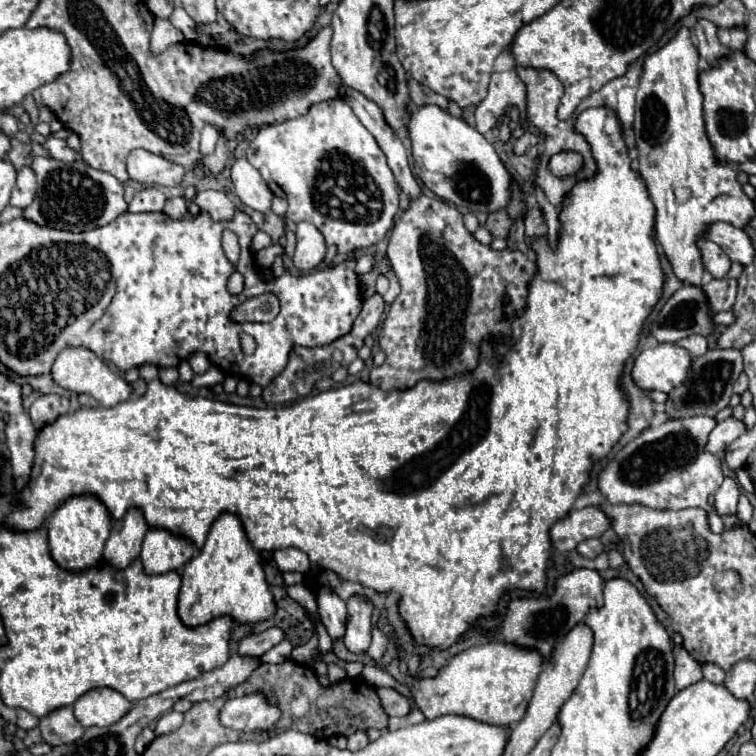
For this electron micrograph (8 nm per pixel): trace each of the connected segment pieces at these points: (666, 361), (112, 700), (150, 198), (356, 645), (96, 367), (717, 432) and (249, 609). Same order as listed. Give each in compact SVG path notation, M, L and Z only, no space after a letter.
M661 343L653 349L645 349L633 367L633 379L647 391L665 391L685 383L691 371L693 357L687 349L675 343Z
M109 687L91 689L73 703L75 719L83 727L107 727L117 723L129 709L131 703L119 691Z
M145 187L141 189L133 201L129 203L129 211L131 213L143 213L143 211L163 211L163 205L165 205L167 197L155 189L155 187Z
M353 595L347 599L347 631L343 643L353 653L363 653L371 645L373 603L367 597Z
M65 347L53 361L51 377L53 377L55 385L59 385L71 393L89 393L103 407L115 407L117 403L127 401L131 395L131 385L125 379L121 379L117 373L113 373L103 359L95 357L95 353L91 349L85 349L85 347Z
M729 417L721 423L717 423L717 427L711 431L709 435L709 443L707 443L707 451L711 453L721 453L723 449L727 449L737 437L741 437L743 433L747 431L745 423L735 419L735 417Z
M221 513L207 535L199 555L183 567L183 585L179 591L179 617L185 625L205 625L219 615L229 615L239 623L257 623L273 617L275 603L265 581L259 553L249 543L243 525L235 513Z

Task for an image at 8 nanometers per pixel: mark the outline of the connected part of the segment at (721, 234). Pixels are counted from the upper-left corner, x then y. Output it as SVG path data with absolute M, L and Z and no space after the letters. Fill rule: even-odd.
M715 223L715 227L709 227L707 239L715 241L731 261L737 261L741 265L749 265L755 259L753 241L743 229L731 227L727 223Z

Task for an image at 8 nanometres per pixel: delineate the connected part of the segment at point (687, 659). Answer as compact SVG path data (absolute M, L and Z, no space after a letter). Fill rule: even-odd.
M673 647L673 655L675 655L675 683L679 691L703 679L701 665L683 647Z

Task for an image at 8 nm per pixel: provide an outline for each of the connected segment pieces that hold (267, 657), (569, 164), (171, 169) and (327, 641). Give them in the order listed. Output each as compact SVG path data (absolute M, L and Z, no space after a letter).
M283 639L281 643L277 643L273 649L269 649L267 653L263 653L259 657L261 663L281 663L285 659L285 643L289 643L287 639Z
M563 151L563 155L553 155L549 161L549 169L557 177L575 175L579 173L581 165L583 165L583 159L579 159L579 155L567 155L567 151Z
M135 149L127 157L127 171L129 177L145 183L145 185L163 185L173 187L181 185L185 169L177 163L171 163L159 155L151 155L149 151Z
M317 619L317 635L319 635L319 645L317 645L319 653L321 653L321 655L329 653L329 651L331 651L331 647L333 647L333 641L331 641L331 637L329 637L327 629L323 627L323 623L321 623L319 619Z

